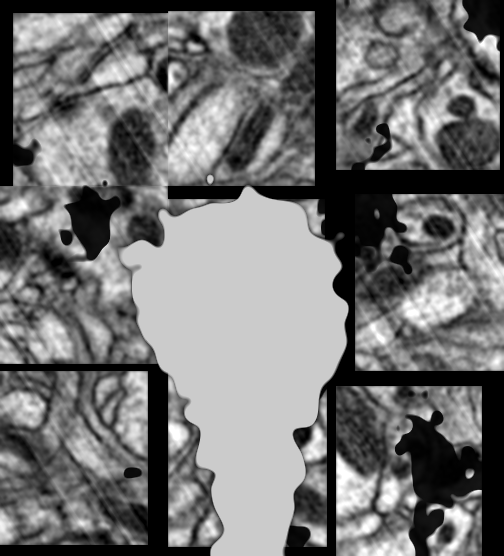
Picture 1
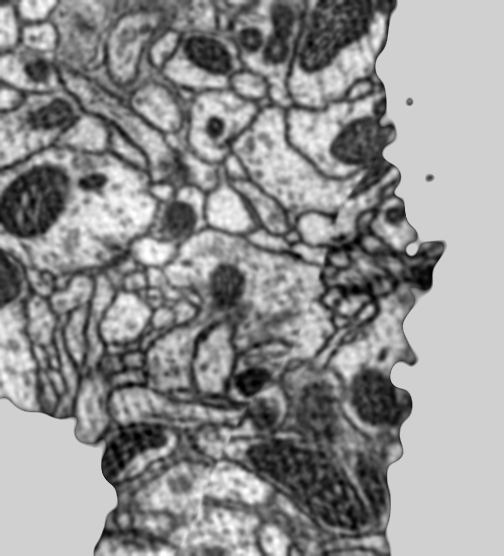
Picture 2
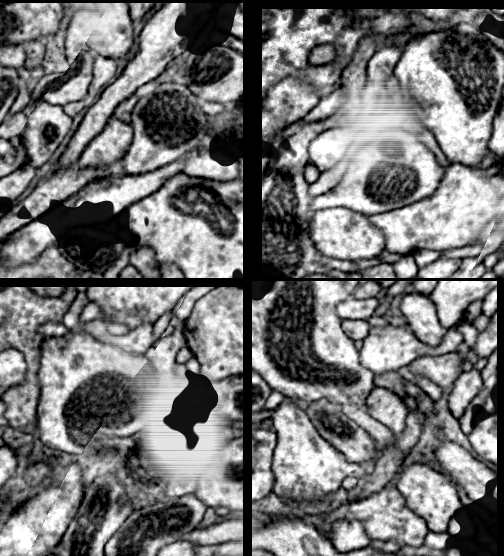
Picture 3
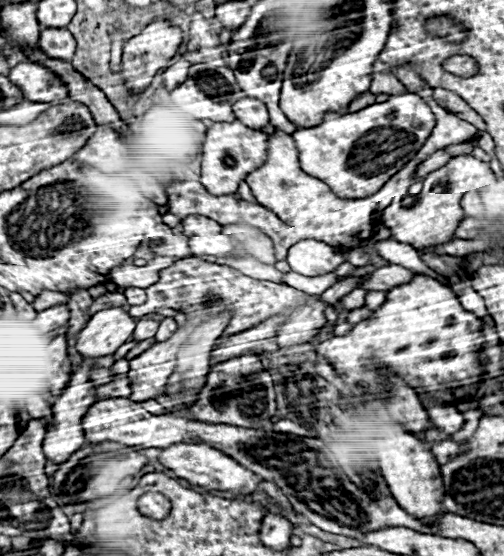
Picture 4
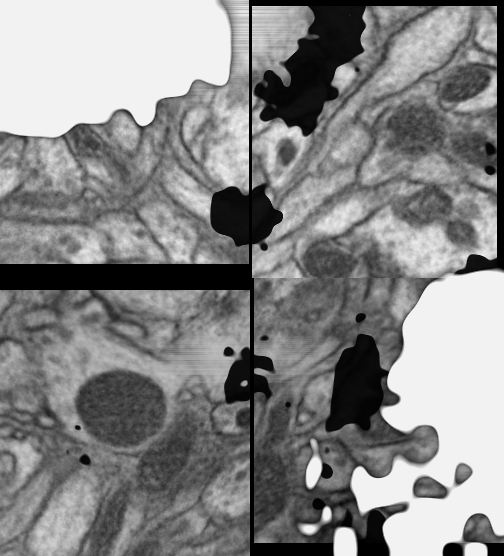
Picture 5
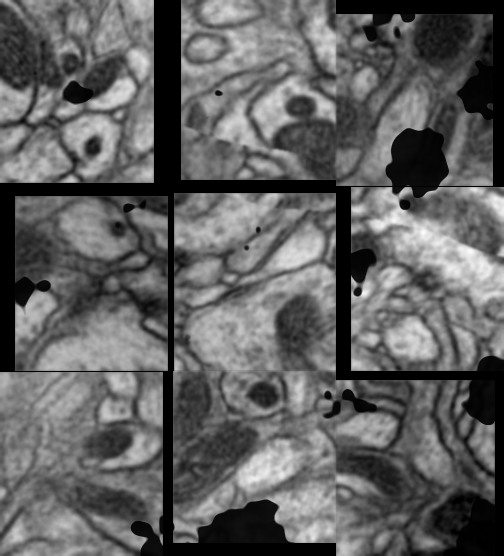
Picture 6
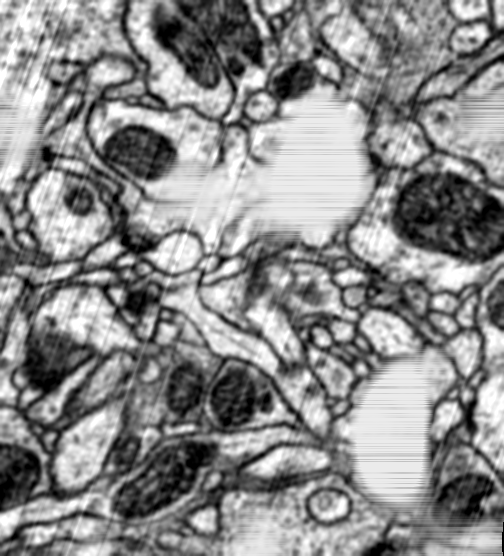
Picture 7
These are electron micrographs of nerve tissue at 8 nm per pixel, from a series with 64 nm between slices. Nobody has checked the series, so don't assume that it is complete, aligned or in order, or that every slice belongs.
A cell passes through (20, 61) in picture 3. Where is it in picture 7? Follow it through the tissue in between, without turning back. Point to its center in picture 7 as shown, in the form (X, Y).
(274, 5)

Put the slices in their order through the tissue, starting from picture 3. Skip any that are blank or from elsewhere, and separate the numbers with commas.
3, 5, 1, 6, 2, 4, 7

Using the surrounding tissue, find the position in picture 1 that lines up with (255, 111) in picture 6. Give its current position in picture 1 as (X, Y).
(420, 110)

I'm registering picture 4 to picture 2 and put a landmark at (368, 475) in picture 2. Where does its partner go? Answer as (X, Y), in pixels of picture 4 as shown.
(366, 470)

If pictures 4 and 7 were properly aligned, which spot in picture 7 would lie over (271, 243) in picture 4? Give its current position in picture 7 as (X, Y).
(222, 234)

